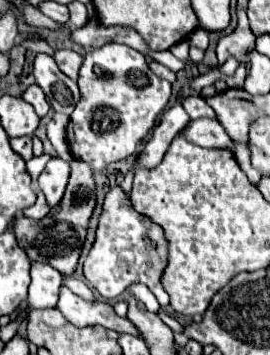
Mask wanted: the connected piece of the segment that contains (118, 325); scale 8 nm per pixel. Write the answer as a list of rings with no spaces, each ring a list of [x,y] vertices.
[[[62,285],[62,289],[60,289],[60,299],[58,299],[56,307],[62,307],[62,311],[68,311],[68,315],[72,315],[72,319],[78,319],[78,327],[102,325],[102,327],[114,329],[118,333],[124,331],[124,333],[138,335],[134,325],[130,325],[128,319],[118,317],[108,301],[88,303],[84,299],[80,299],[78,295],[74,295],[66,285]]]

